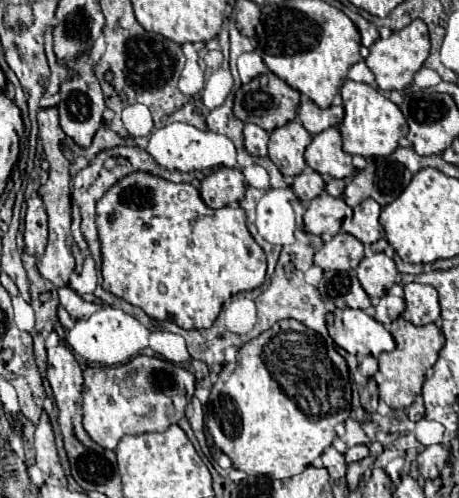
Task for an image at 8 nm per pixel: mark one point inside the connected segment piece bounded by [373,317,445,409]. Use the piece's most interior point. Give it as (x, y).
(401, 373)

